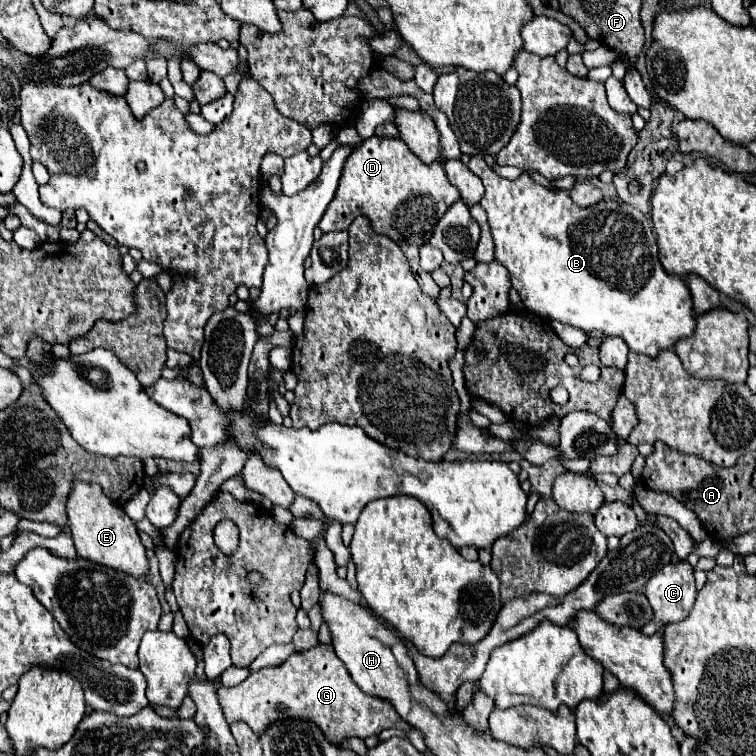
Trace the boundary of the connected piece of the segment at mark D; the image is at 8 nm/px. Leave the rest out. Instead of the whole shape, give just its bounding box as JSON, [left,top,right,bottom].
[318,135,460,245]

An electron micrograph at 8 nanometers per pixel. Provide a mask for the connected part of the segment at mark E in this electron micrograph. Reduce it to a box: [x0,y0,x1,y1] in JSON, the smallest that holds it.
[66,481,148,577]

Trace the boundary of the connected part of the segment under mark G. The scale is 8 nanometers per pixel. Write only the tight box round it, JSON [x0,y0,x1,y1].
[218,645,410,743]

